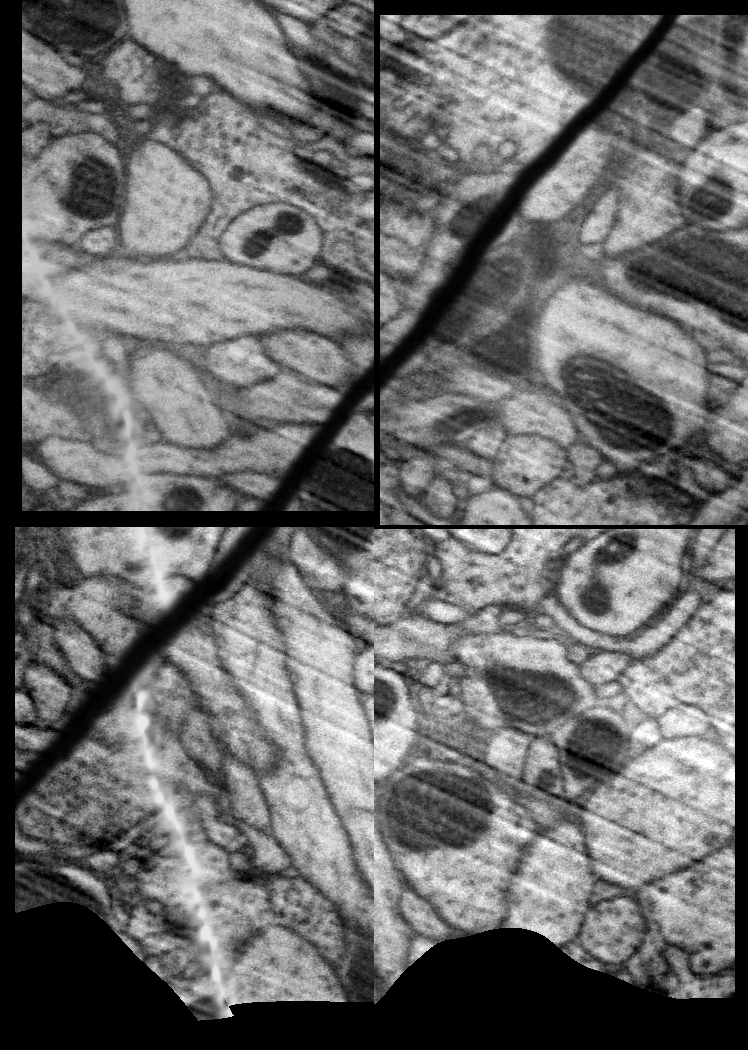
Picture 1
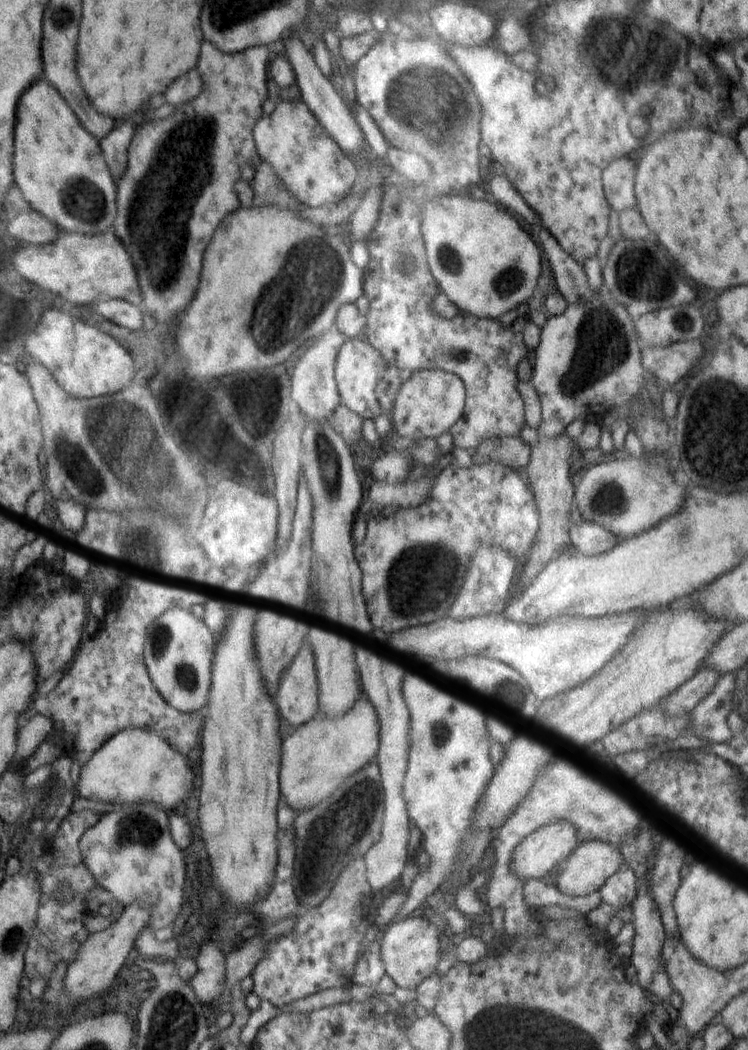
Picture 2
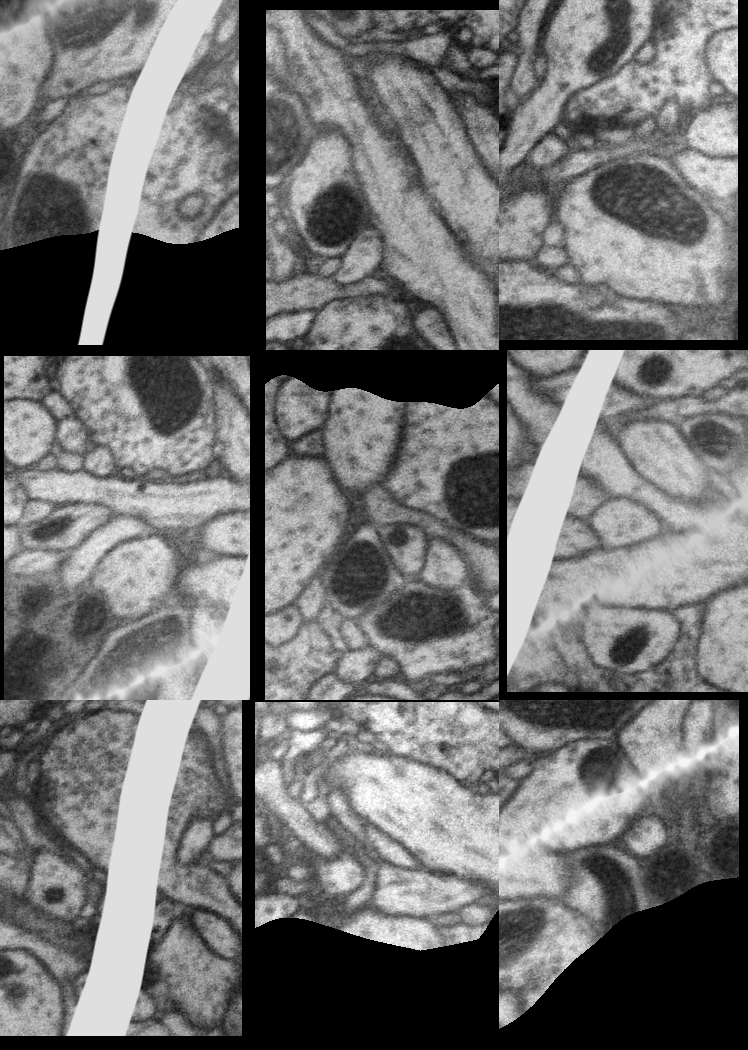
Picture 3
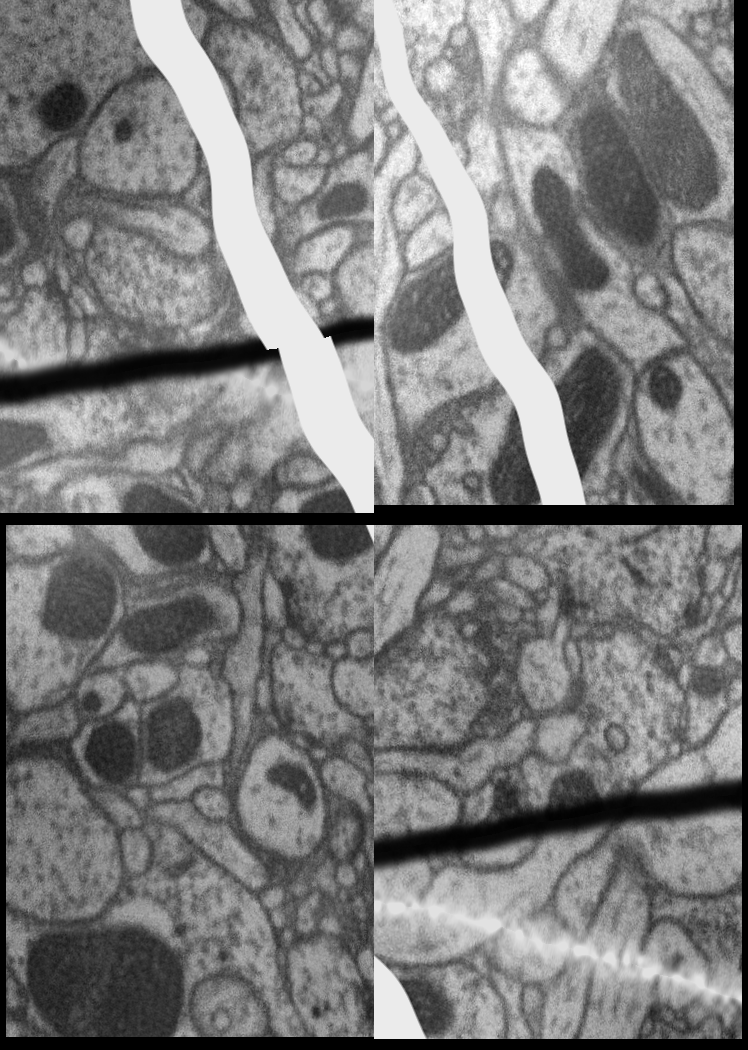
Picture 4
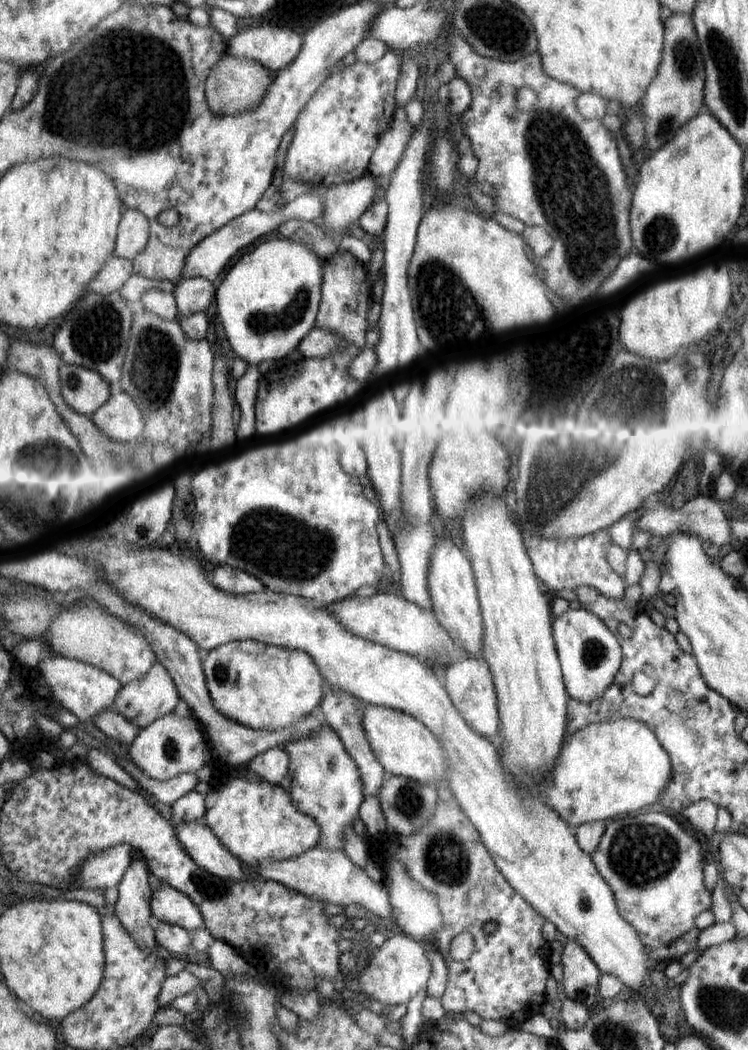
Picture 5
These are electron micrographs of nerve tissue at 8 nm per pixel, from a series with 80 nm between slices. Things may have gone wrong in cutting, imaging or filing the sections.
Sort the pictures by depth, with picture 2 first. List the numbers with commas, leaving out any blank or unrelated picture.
2, 1, 3, 5, 4

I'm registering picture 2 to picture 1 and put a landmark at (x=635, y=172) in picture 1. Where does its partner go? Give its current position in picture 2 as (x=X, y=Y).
(x=72, y=279)

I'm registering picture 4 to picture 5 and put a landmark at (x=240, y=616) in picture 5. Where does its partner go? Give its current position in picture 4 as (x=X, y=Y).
(x=368, y=419)

